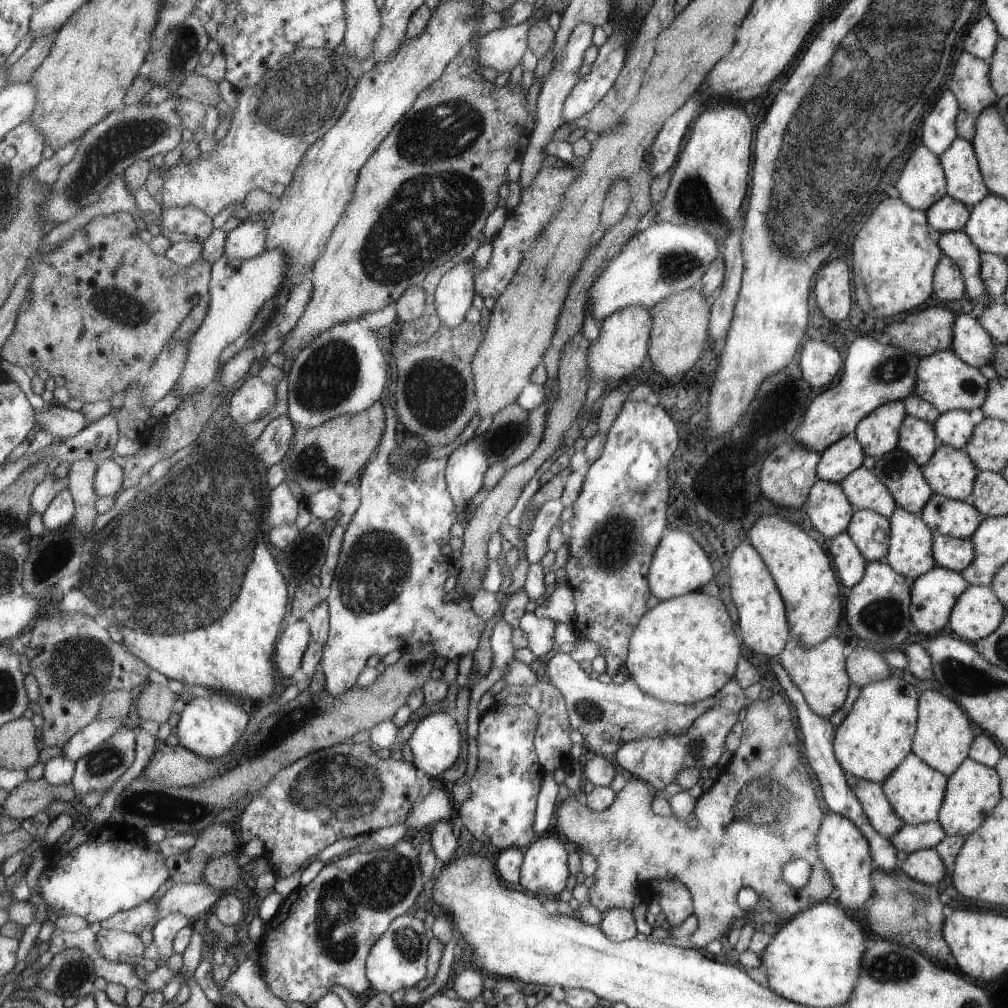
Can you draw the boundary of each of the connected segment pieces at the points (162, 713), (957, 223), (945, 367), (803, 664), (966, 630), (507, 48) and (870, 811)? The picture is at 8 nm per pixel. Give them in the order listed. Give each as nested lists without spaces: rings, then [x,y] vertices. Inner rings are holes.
[[[152,683],[149,686],[143,688],[143,691],[136,695],[136,708],[143,720],[153,720],[157,724],[165,722],[169,714],[171,714],[173,710],[173,702],[175,694],[169,690],[167,685],[162,683]]]
[[[948,194],[925,211],[929,226],[933,226],[936,235],[942,232],[960,231],[971,216],[971,209]]]
[[[951,348],[931,353],[918,360],[915,371],[913,394],[932,404],[937,412],[944,413],[951,409],[971,410],[984,400],[988,382],[976,367],[969,366]]]
[[[788,637],[788,642],[778,654],[777,660],[787,671],[790,681],[801,691],[807,706],[817,716],[827,719],[843,704],[850,680],[847,680],[848,674],[845,674],[846,660],[843,656],[843,644],[836,637],[828,638],[821,641],[819,645],[810,647]]]
[[[968,585],[949,613],[949,632],[970,644],[988,636],[999,626],[1004,605],[990,585]]]
[[[526,20],[522,23],[489,31],[477,38],[478,64],[483,68],[491,66],[500,78],[520,62],[523,52],[527,50],[527,25]]]
[[[843,771],[843,774],[852,793],[861,803],[869,824],[880,835],[888,839],[892,834],[897,833],[903,826],[903,822],[892,809],[892,805],[884,794],[883,787],[879,783],[854,777],[847,771]]]

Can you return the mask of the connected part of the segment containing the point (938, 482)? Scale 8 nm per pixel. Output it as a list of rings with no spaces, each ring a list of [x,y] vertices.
[[[939,443],[922,470],[932,494],[958,501],[970,499],[977,470],[964,449]]]

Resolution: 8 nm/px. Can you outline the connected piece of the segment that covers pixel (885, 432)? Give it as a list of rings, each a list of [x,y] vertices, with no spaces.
[[[889,401],[857,422],[854,433],[865,454],[876,460],[897,448],[898,428],[905,416],[903,401]]]

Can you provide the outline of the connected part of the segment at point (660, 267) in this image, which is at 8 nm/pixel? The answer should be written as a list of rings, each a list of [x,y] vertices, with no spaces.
[[[657,223],[640,230],[627,239],[622,249],[609,260],[601,270],[600,275],[593,281],[588,290],[588,302],[585,312],[589,313],[595,324],[599,326],[604,318],[616,311],[625,309],[629,305],[649,309],[665,297],[681,293],[685,289],[692,287],[692,284],[698,278],[701,278],[701,275],[708,269],[709,264],[715,258],[717,245],[711,235],[696,227]]]

